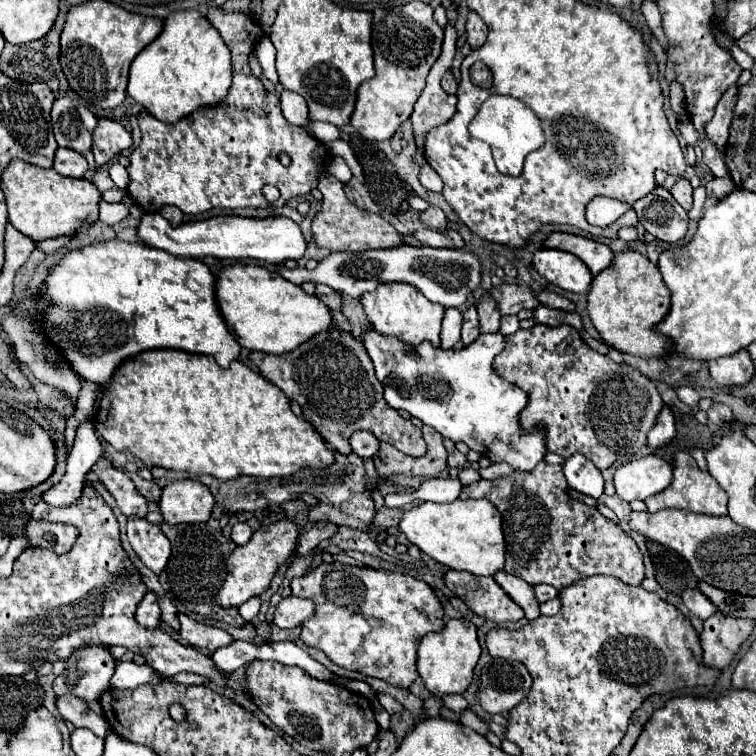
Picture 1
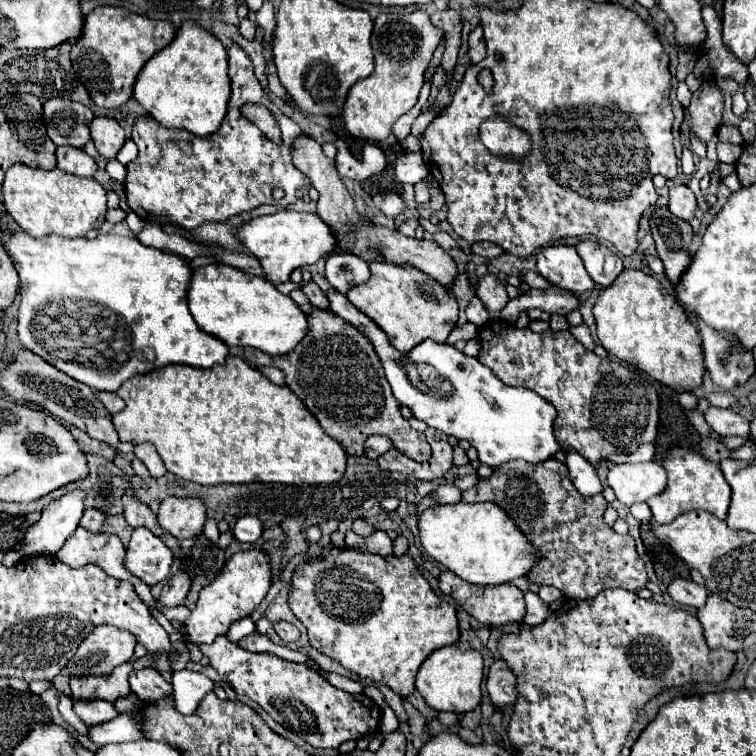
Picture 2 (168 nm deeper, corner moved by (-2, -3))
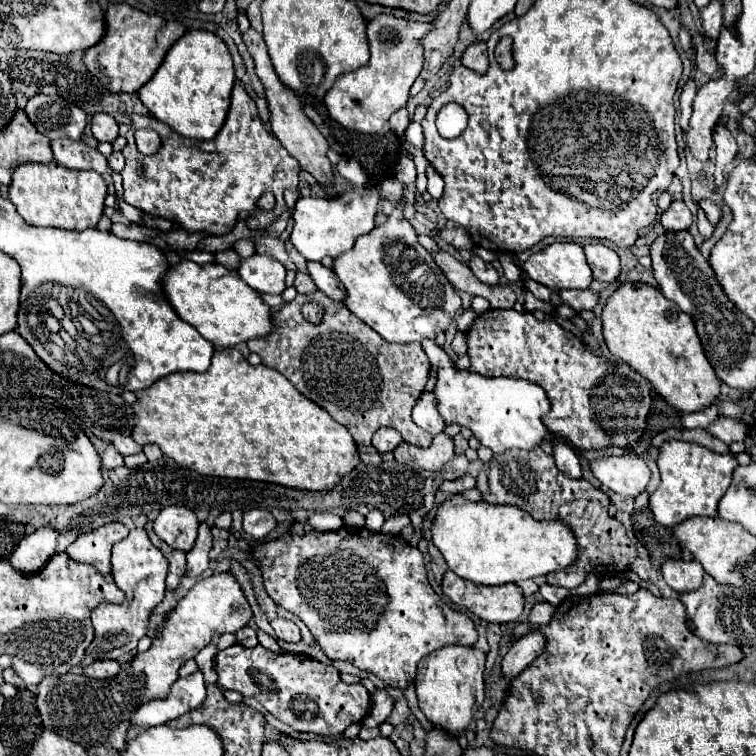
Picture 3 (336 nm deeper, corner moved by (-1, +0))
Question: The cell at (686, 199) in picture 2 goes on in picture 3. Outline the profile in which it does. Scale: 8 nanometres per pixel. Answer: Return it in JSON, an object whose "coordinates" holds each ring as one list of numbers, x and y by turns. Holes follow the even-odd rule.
{"coordinates":[[674,200,672,206,660,218,666,230,688,230,692,226,692,214,682,200]]}

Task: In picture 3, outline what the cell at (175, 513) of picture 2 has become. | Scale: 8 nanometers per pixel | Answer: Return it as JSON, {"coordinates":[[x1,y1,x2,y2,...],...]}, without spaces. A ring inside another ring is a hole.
{"coordinates":[[170,506,164,508,154,520,154,532,168,546,188,552,198,536,198,518,194,512,190,512,190,508]]}

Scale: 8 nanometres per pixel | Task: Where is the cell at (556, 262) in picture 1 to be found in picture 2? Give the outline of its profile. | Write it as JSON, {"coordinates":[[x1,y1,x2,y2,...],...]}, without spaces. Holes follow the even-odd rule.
{"coordinates":[[549,245,541,249,537,253,537,271,551,285,557,285,571,293,587,293,595,289,595,283,585,271,575,247]]}

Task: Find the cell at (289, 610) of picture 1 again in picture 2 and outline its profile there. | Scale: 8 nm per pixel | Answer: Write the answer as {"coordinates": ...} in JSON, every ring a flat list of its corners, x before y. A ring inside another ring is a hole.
{"coordinates":[[279,621,279,623,273,623,277,635,283,639,283,643,291,643,291,641,297,641,299,639,299,629,287,621]]}

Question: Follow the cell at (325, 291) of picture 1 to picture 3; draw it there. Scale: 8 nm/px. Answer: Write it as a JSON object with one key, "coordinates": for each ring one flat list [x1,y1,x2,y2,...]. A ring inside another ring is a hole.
{"coordinates":[[296,272,294,288,296,288,300,294,306,294,306,292,314,292,314,290,316,290,316,284,310,280,308,274,304,274,304,272]]}

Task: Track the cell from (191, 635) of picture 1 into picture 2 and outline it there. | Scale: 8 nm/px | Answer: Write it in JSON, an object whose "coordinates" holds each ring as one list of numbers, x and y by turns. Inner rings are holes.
{"coordinates":[[219,635,215,643,199,649,219,671,221,681,229,683,237,695,245,695,261,705,279,725,295,731,317,749,337,749,345,741,369,737,381,723,381,709,367,695,345,693,301,663,291,663,273,653,249,653,225,635]]}

